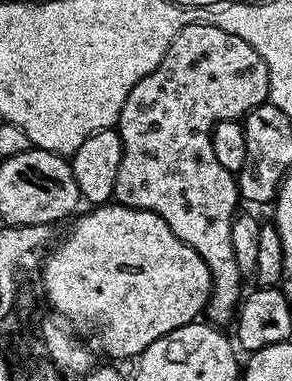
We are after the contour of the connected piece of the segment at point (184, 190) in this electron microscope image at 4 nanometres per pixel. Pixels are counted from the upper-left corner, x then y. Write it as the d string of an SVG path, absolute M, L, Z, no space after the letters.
M184 24L175 41L169 46L165 58L161 58L157 70L153 70L148 76L141 78L141 82L137 82L137 86L133 86L133 90L129 90L129 98L125 98L125 106L119 115L117 131L121 138L123 153L121 154L121 170L117 170L114 199L126 208L140 208L165 218L165 222L169 222L169 230L173 230L173 234L177 234L177 238L181 238L181 242L185 242L185 246L193 246L193 250L197 250L197 254L201 254L205 266L209 266L211 271L211 297L207 299L205 316L210 323L216 326L227 326L234 321L241 297L245 292L245 287L243 288L245 277L237 270L237 258L233 258L233 221L241 208L237 176L236 173L225 170L225 166L221 166L221 162L217 162L217 157L213 154L211 132L218 124L226 120L242 121L248 112L253 111L257 105L267 100L267 91L269 91L269 70L265 66L261 54L257 54L257 50L253 50L253 46L249 46L249 42L241 42L241 38L237 38L237 34L225 34L225 30L221 30L217 26Z

